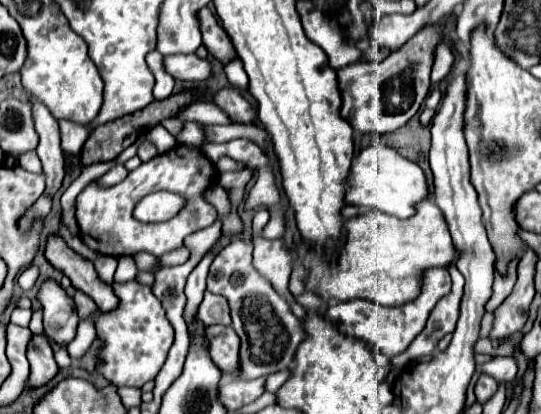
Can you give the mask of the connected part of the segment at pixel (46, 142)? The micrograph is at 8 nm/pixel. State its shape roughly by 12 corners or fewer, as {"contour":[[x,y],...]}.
{"contour":[[29,95],[35,149],[47,175],[47,193],[63,181],[63,151],[53,113]]}

